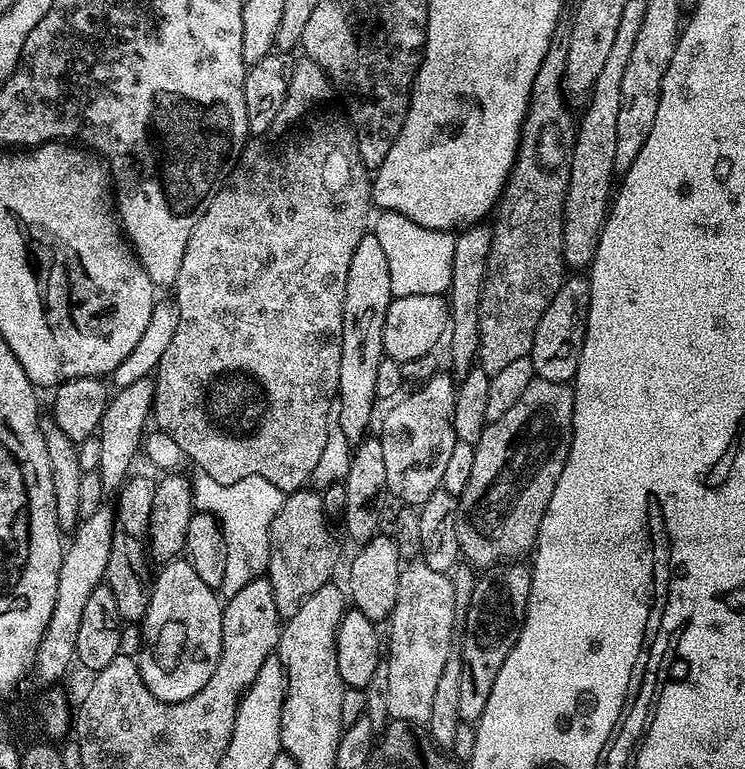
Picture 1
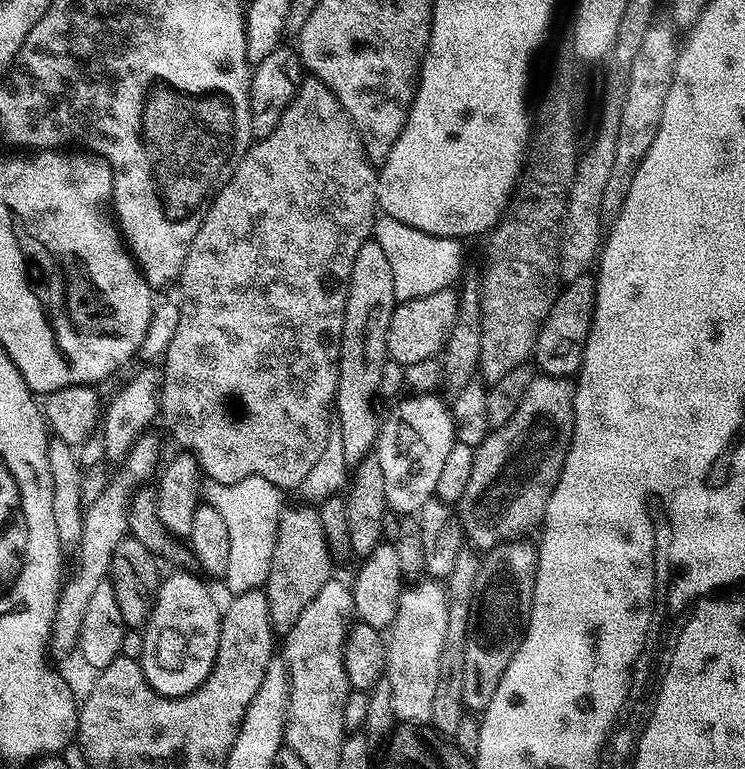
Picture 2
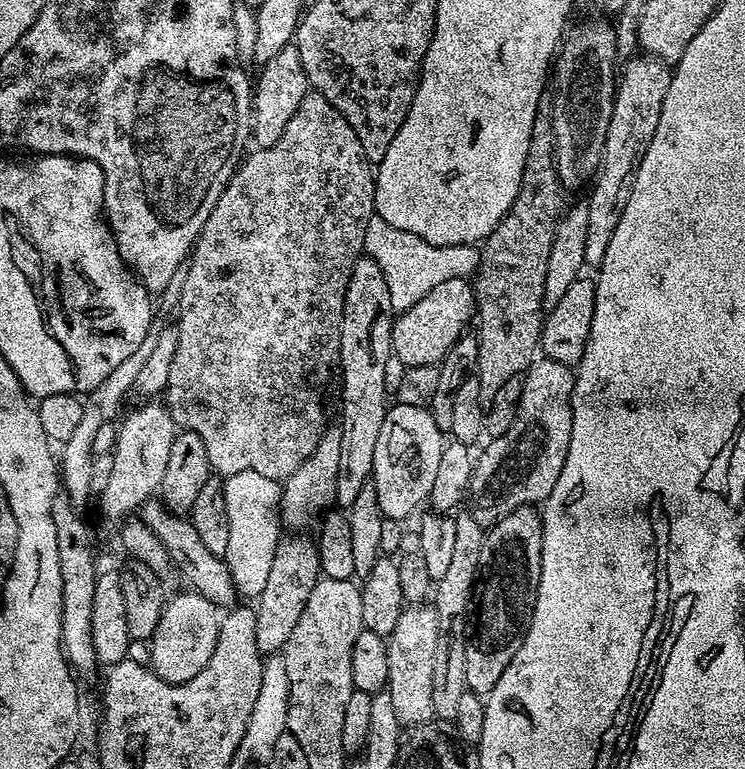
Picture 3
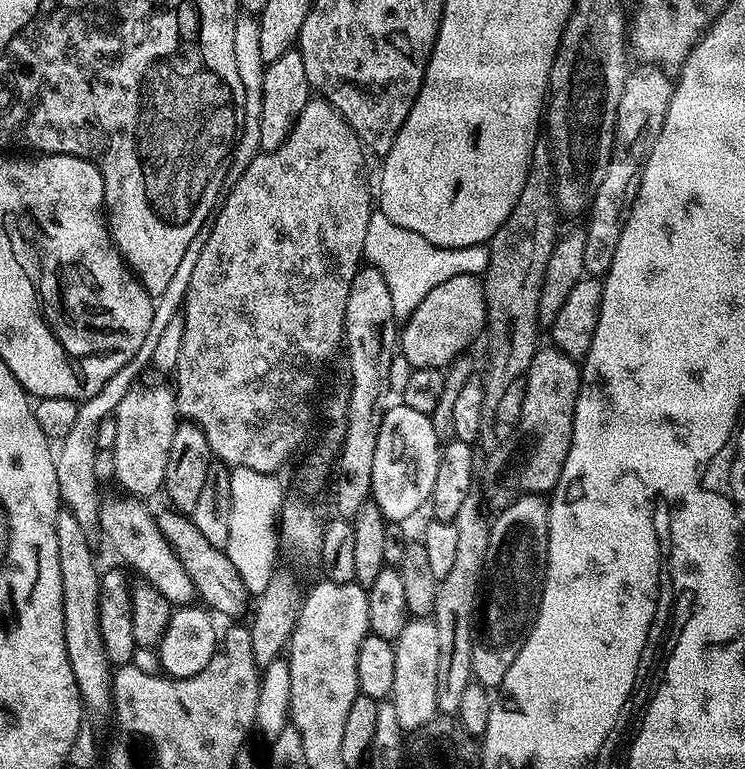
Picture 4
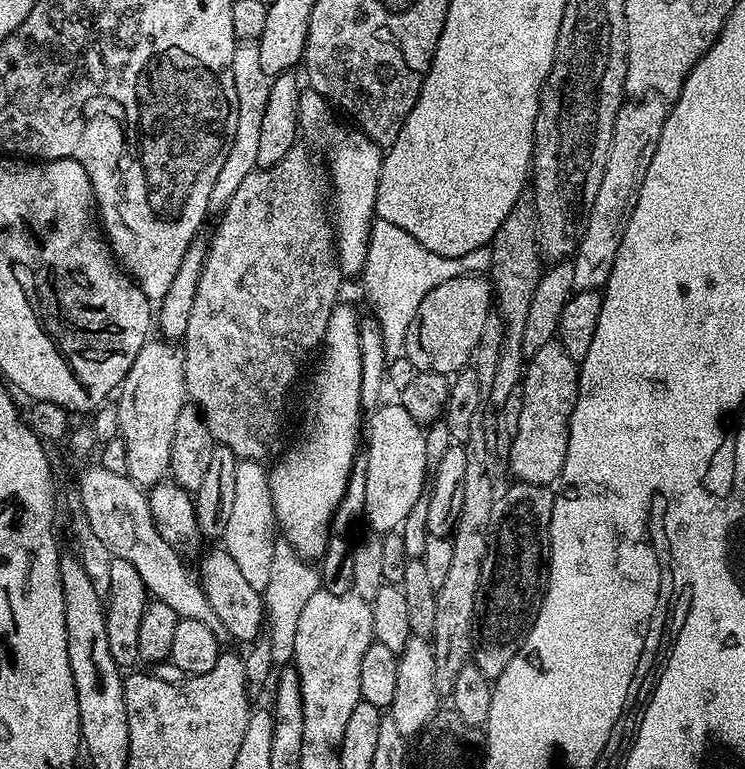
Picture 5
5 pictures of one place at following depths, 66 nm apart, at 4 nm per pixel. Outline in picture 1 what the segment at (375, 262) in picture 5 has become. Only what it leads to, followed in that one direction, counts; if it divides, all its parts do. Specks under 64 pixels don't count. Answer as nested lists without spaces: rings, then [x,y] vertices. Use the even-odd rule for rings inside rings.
[[[381,211],[380,217],[374,220],[374,235],[386,253],[386,262],[390,265],[390,290],[393,297],[409,296],[410,294],[434,294],[435,296],[447,293],[454,266],[454,242],[456,236],[452,232],[443,232],[422,226],[410,218],[397,212]]]

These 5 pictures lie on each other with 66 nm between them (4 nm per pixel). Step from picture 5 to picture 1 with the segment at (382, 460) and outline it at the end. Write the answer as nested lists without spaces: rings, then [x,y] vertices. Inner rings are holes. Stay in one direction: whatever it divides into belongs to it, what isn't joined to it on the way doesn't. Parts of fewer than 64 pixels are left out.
[[[437,374],[431,376],[427,384],[412,391],[416,392],[409,391],[389,407],[393,408],[385,414],[378,438],[382,442],[382,455],[386,462],[388,492],[404,504],[419,506],[441,487],[450,450],[454,450],[457,442],[452,429],[456,384],[451,375]]]

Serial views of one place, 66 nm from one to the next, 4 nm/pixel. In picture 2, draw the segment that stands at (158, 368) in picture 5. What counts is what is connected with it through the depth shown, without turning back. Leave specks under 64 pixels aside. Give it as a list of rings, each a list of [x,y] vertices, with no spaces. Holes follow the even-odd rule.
[[[144,434],[133,444],[131,451],[123,461],[124,468],[115,469],[114,475],[109,479],[106,490],[94,503],[87,505],[84,510],[84,529],[82,530],[82,542],[78,549],[80,555],[80,569],[76,576],[63,581],[60,590],[60,601],[56,603],[56,620],[52,623],[52,639],[50,648],[53,653],[68,652],[77,647],[80,638],[82,617],[86,615],[86,606],[90,602],[94,589],[98,582],[109,579],[112,566],[114,546],[122,542],[129,535],[128,507],[137,489],[145,482],[157,475],[156,459],[160,452],[156,449],[156,440],[151,434]]]

